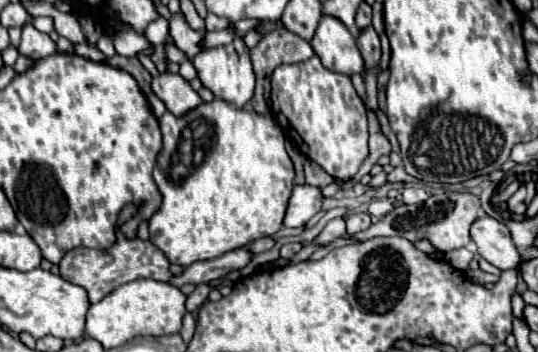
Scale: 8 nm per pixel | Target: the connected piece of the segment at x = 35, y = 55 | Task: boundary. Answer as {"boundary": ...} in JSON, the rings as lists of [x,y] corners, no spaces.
{"boundary":[[[27,21],[27,23],[21,27],[19,53],[31,57],[33,61],[39,61],[39,59],[45,59],[45,57],[57,53],[57,45],[55,45],[55,41],[53,41],[47,33],[37,31],[37,29],[31,25],[31,21]]]}

